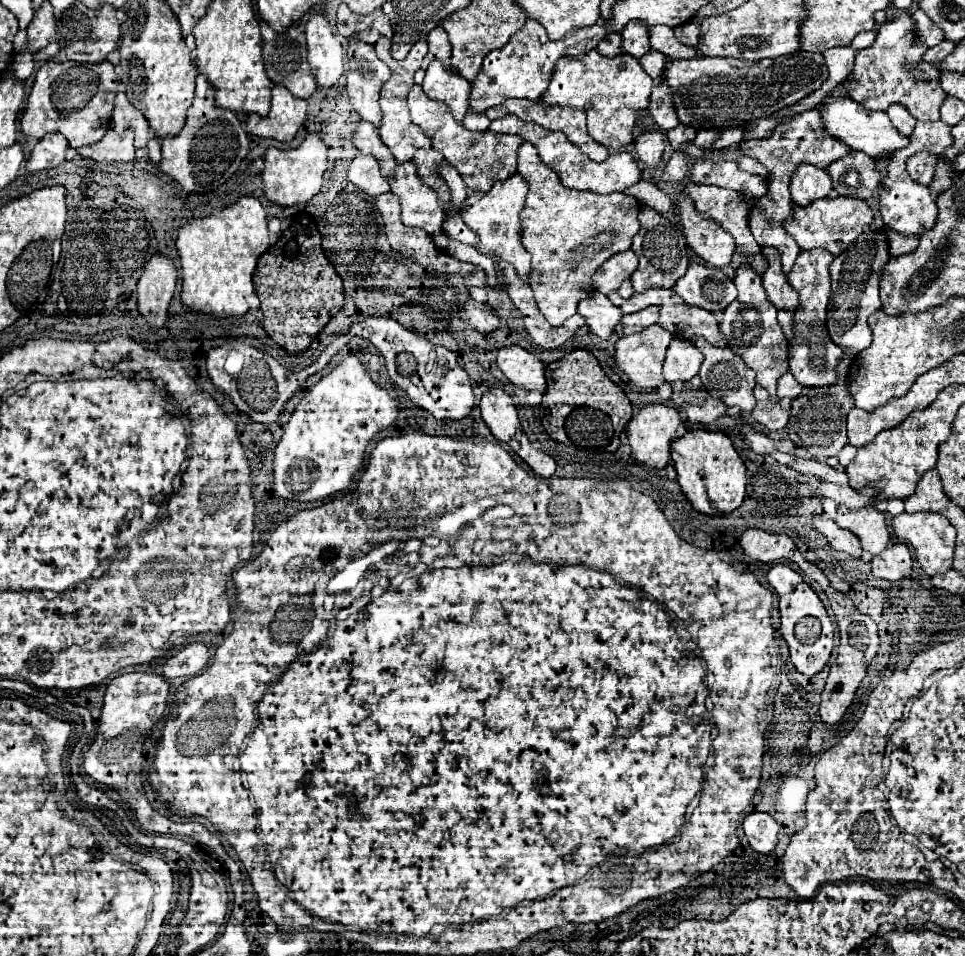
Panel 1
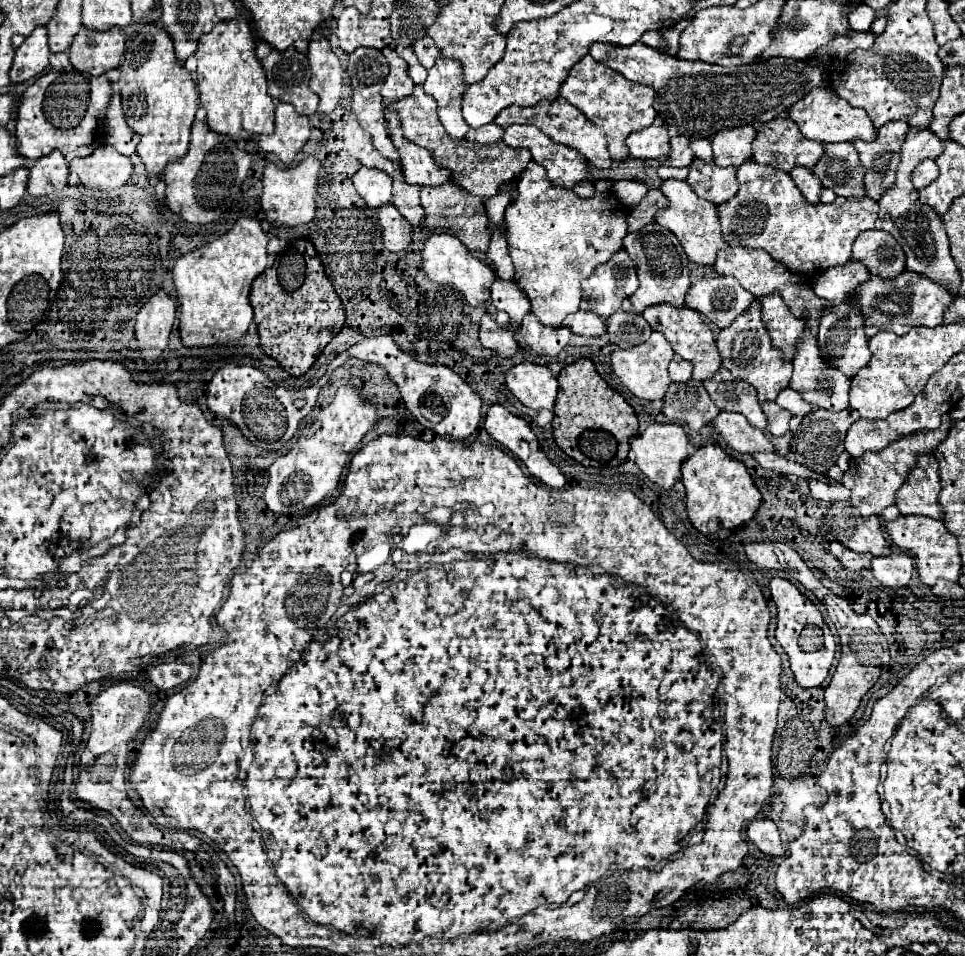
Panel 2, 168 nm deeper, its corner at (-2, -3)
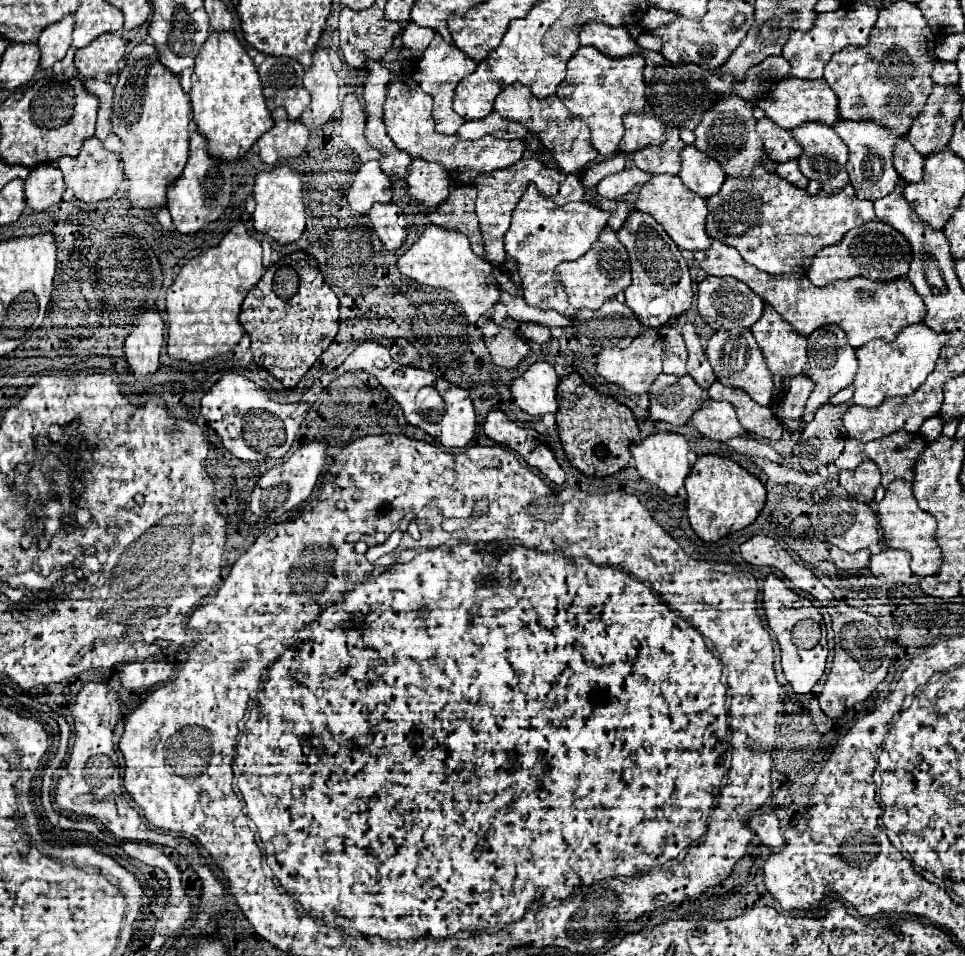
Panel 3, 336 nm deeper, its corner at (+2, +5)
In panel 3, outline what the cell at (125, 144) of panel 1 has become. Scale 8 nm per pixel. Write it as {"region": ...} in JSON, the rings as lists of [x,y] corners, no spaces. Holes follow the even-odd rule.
{"region":[[[97,137],[87,139],[77,157],[61,157],[57,161],[57,167],[63,171],[65,185],[73,189],[75,197],[83,199],[83,201],[89,201],[89,203],[101,201],[101,199],[109,199],[117,191],[119,183],[125,177],[125,171],[121,169],[119,157],[115,153],[107,151]]]}

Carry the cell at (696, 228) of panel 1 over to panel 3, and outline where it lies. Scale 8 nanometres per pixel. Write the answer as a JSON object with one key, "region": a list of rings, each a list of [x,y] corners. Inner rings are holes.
{"region":[[[657,175],[651,181],[647,181],[641,191],[639,197],[635,201],[635,209],[643,211],[651,217],[655,217],[657,223],[663,225],[663,229],[667,231],[667,235],[681,247],[687,251],[707,251],[711,245],[711,237],[707,235],[705,229],[705,219],[707,219],[707,199],[703,199],[701,195],[693,193],[691,189],[687,189],[681,181],[679,175]]]}

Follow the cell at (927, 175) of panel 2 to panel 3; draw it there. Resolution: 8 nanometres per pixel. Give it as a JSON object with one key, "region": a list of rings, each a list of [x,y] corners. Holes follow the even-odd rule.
{"region":[[[899,137],[895,143],[895,153],[893,153],[893,165],[897,173],[907,183],[917,183],[923,177],[923,163],[925,163],[925,157],[921,157],[921,153],[917,153],[905,137]]]}

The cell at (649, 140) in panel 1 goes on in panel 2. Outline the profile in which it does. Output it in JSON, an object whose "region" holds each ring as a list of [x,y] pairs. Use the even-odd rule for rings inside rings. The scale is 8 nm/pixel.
{"region":[[[649,125],[635,131],[625,141],[629,155],[637,159],[657,159],[669,153],[669,135],[665,125]]]}

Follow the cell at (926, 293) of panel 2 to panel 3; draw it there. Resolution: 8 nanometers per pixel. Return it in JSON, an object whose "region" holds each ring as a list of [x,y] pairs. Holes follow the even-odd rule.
{"region":[[[713,241],[709,251],[697,251],[695,259],[709,275],[727,275],[747,283],[763,301],[775,307],[775,311],[783,315],[801,335],[809,337],[817,327],[835,323],[845,329],[849,345],[855,349],[877,337],[891,341],[903,327],[921,323],[927,313],[921,295],[913,289],[913,285],[909,285],[909,279],[905,277],[897,281],[865,281],[865,277],[853,277],[853,281],[835,281],[833,285],[817,289],[801,273],[769,275],[765,271],[759,271],[757,267],[749,265],[731,245],[725,245],[721,241]]]}

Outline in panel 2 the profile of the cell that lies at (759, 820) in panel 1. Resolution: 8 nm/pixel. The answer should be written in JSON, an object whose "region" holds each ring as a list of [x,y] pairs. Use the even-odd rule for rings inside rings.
{"region":[[[757,819],[751,821],[747,827],[749,839],[767,855],[785,855],[779,829],[771,819]]]}

